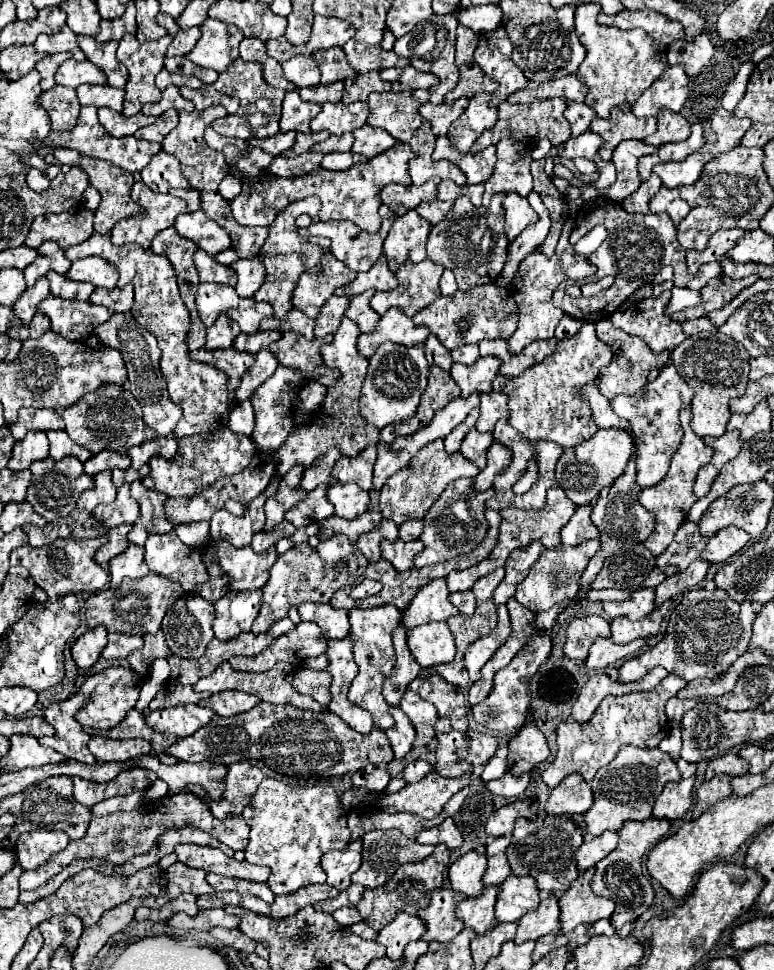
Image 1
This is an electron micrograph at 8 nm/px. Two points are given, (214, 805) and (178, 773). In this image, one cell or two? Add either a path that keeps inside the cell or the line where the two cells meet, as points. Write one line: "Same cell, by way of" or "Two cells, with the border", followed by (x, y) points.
Two cells, with the border (183, 792), (189, 784), (198, 784), (209, 793), (210, 797), (220, 798), (227, 773), (226, 765)

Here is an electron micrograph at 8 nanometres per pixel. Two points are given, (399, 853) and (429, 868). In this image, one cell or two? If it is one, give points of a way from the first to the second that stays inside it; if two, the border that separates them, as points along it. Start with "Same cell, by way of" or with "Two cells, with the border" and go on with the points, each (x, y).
Two cells, with the border (366, 889), (384, 886), (397, 871), (397, 868), (400, 868), (403, 864), (424, 860), (433, 853), (435, 845)

